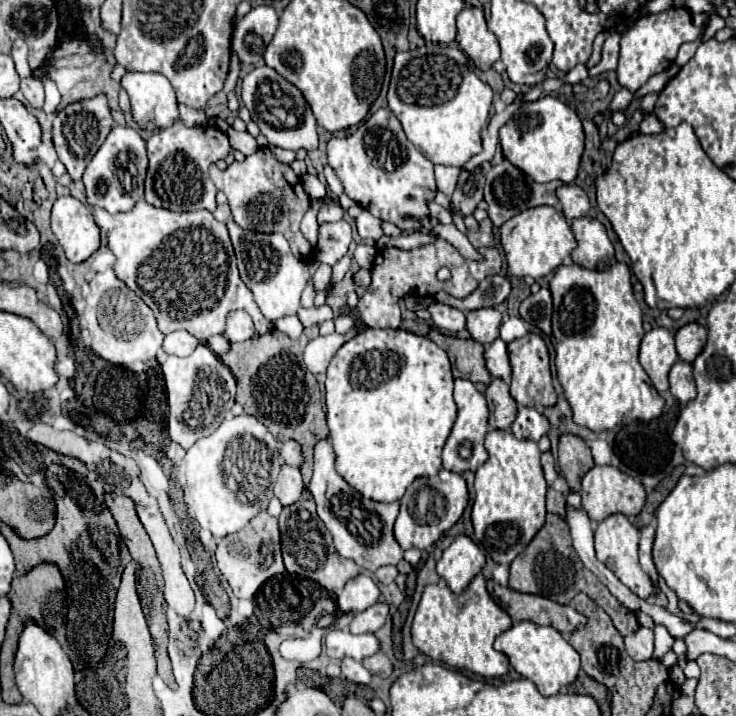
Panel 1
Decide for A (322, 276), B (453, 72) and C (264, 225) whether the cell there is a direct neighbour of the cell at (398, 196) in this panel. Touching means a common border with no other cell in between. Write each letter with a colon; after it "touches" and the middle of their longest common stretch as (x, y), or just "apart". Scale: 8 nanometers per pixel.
A: apart
B: touches (408, 138)
C: apart

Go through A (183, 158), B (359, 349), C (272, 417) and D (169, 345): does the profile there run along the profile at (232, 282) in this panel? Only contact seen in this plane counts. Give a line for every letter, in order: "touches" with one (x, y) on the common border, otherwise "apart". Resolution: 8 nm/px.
A: touches (176, 210)
B: apart
C: touches (265, 331)
D: touches (186, 331)

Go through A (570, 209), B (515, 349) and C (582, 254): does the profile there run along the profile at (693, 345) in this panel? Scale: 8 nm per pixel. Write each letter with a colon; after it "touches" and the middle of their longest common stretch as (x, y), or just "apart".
A: apart
B: apart
C: apart

